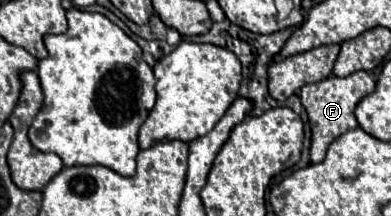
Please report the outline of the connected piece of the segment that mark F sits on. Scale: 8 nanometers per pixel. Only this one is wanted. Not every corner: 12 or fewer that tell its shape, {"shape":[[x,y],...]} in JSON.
{"shape":[[357,71],[301,89],[309,115],[310,161],[357,127],[357,103],[375,79]]}

